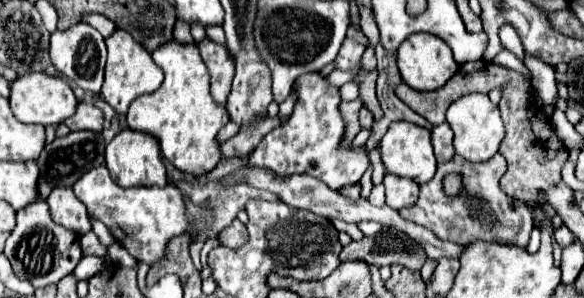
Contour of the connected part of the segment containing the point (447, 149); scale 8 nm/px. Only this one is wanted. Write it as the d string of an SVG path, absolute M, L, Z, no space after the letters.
M442 123L432 129L432 145L434 145L434 155L438 163L446 163L454 157L452 129L448 127L448 123Z

